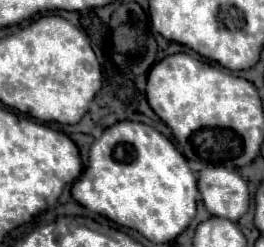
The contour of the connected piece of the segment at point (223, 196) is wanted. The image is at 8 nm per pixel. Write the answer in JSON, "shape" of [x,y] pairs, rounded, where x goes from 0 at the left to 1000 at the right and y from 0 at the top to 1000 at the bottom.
{"shape":[[[780,672],[750,696],[750,769],[803,874],[894,899],[939,850],[939,753],[886,688],[856,688],[848,672]]]}

